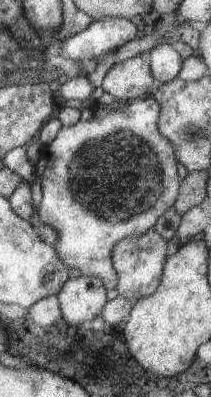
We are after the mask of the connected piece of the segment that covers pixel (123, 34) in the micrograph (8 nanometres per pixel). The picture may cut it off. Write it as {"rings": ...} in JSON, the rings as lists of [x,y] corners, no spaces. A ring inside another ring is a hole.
{"rings":[[[125,18],[93,22],[85,32],[61,42],[59,54],[75,62],[91,62],[103,54],[115,52],[119,46],[137,38],[137,26]]]}

